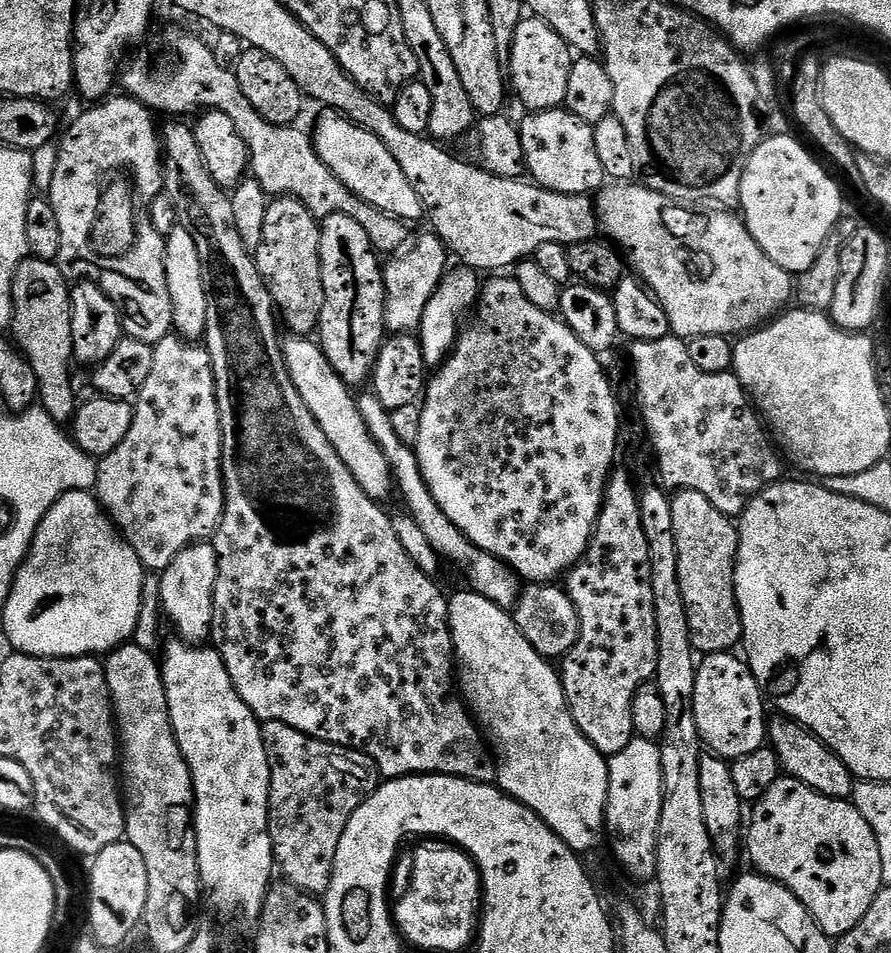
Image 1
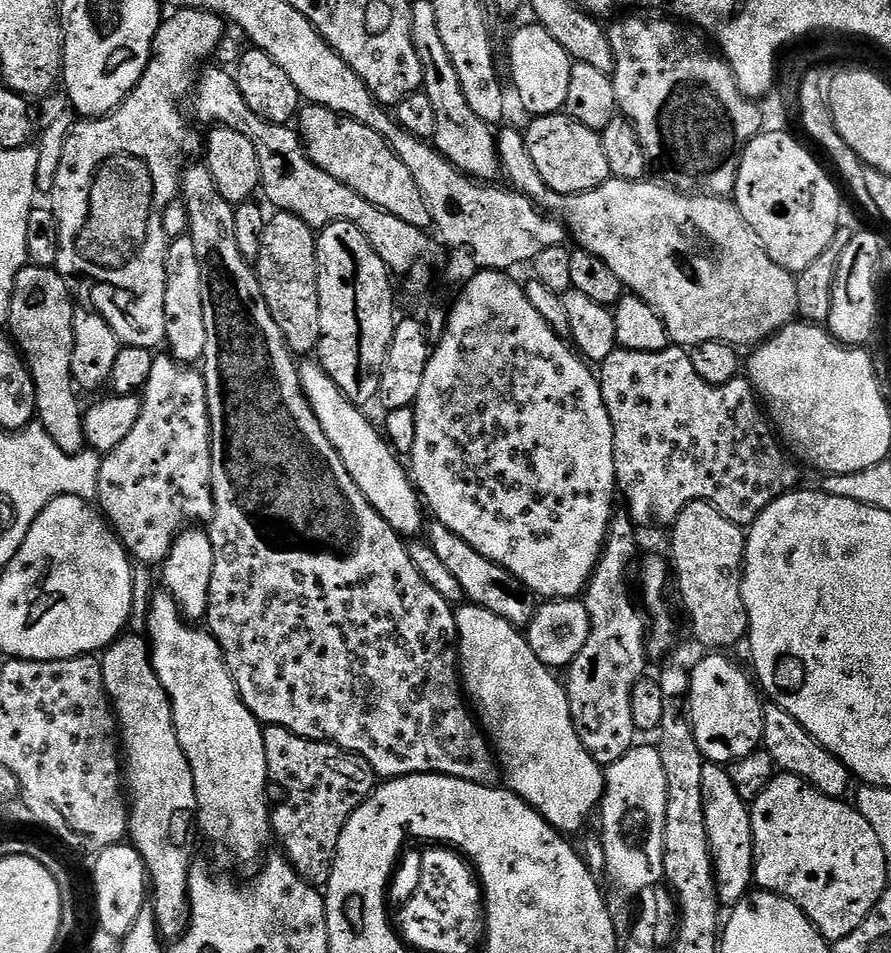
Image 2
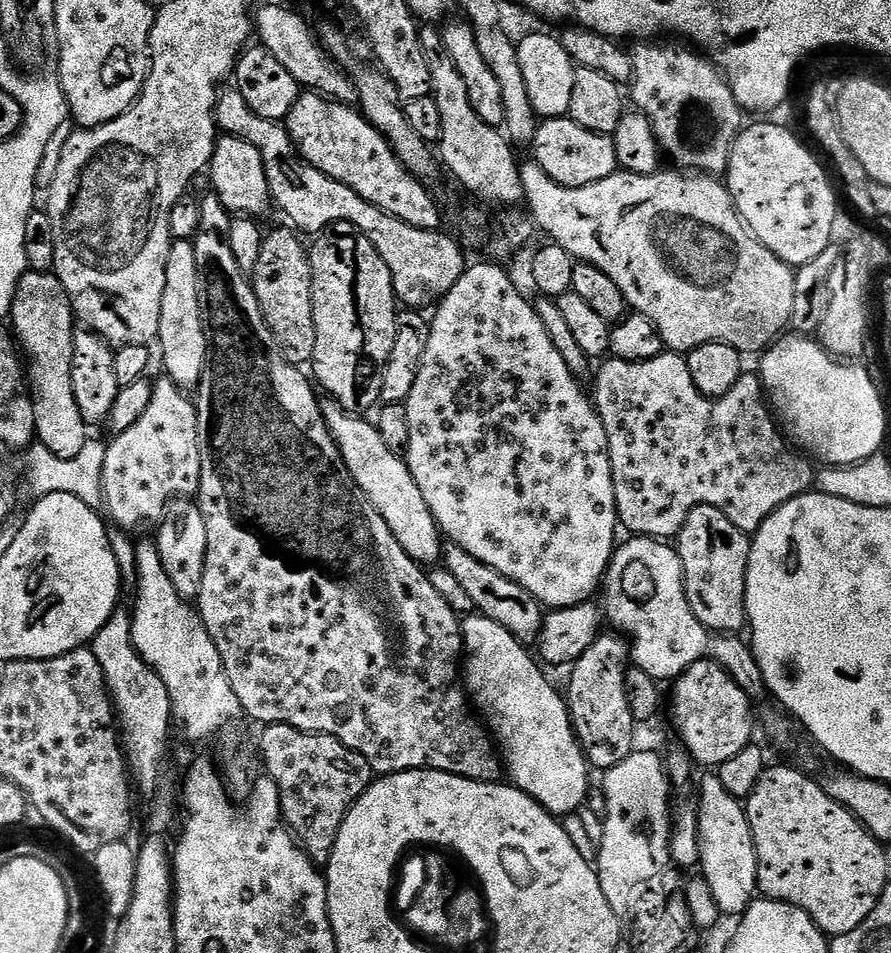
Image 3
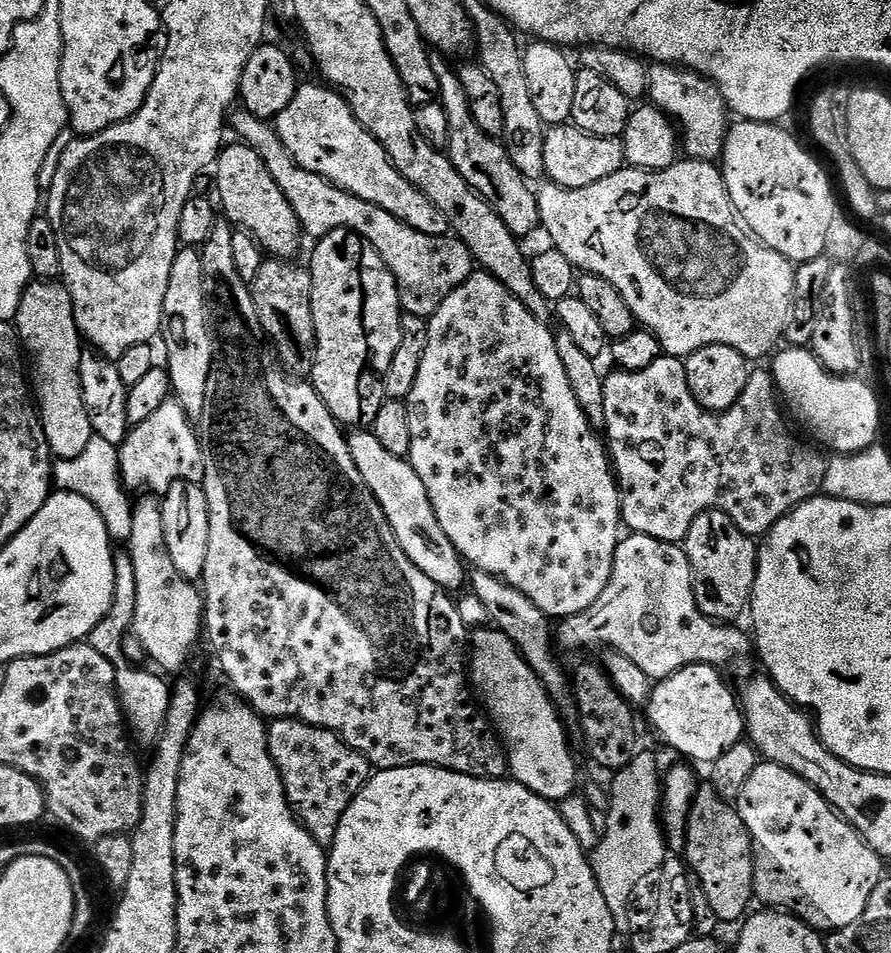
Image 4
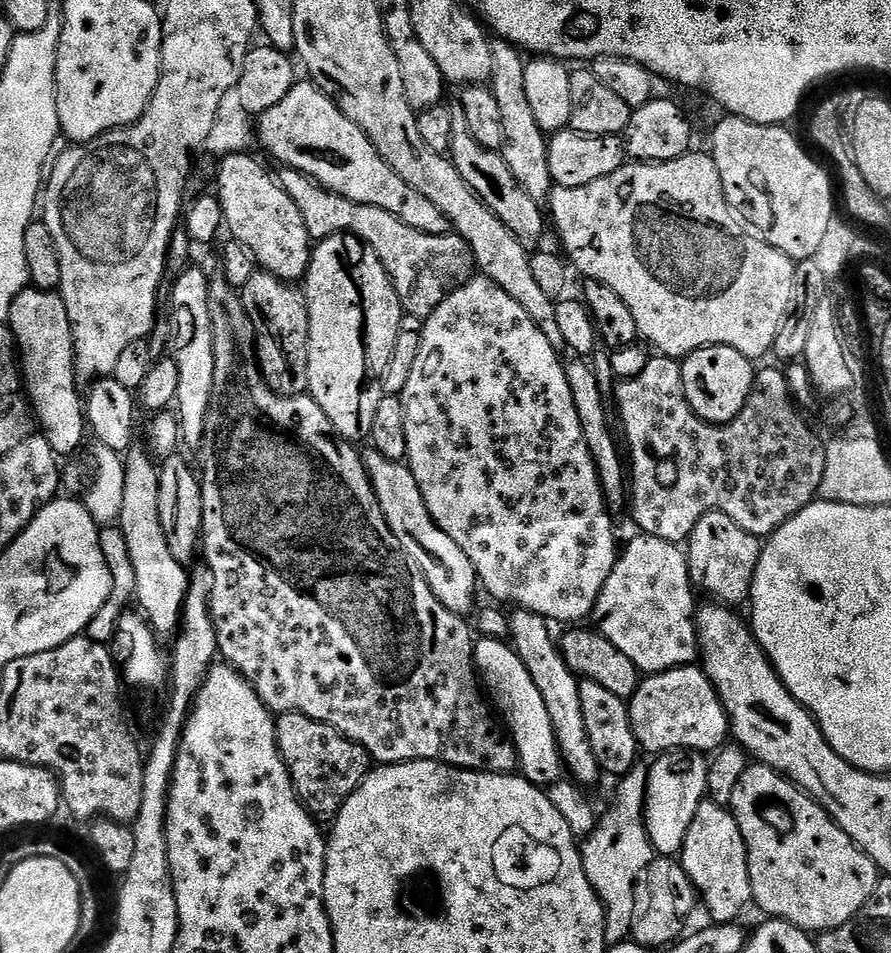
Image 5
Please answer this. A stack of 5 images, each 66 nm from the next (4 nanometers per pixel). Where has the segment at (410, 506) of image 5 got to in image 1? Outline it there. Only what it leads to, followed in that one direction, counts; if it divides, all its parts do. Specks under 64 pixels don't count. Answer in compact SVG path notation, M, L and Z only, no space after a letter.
M288 334L283 337L282 347L290 382L294 382L294 390L298 390L302 402L306 402L306 410L314 414L318 426L322 426L322 434L326 434L330 446L334 446L338 458L346 462L358 486L362 486L362 490L371 500L384 502L384 499L394 492L392 471L386 462L386 454L382 454L378 442L370 438L370 430L366 430L366 424L362 422L362 414L353 389L345 384L334 370L334 366L330 366L326 354L315 339Z

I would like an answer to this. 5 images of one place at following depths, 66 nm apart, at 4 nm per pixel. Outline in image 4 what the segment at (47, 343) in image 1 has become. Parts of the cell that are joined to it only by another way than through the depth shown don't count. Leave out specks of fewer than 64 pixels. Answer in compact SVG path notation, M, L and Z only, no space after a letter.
M33 282L22 294L14 321L22 351L30 365L30 388L40 413L42 430L56 460L73 460L90 446L90 414L82 402L80 363L86 354L76 325L72 299L60 282Z

